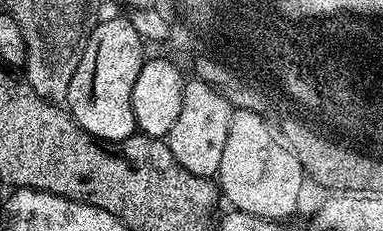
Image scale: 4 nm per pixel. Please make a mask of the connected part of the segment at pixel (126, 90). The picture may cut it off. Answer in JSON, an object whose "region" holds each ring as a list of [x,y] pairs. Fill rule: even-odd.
{"region":[[[128,16],[109,17],[106,21],[98,20],[87,39],[87,47],[83,51],[83,59],[79,59],[79,67],[75,67],[75,75],[71,75],[71,87],[67,87],[67,112],[76,121],[80,129],[102,143],[116,143],[134,136],[137,124],[131,107],[131,91],[135,87],[135,79],[141,70],[143,40],[132,27]]]}

